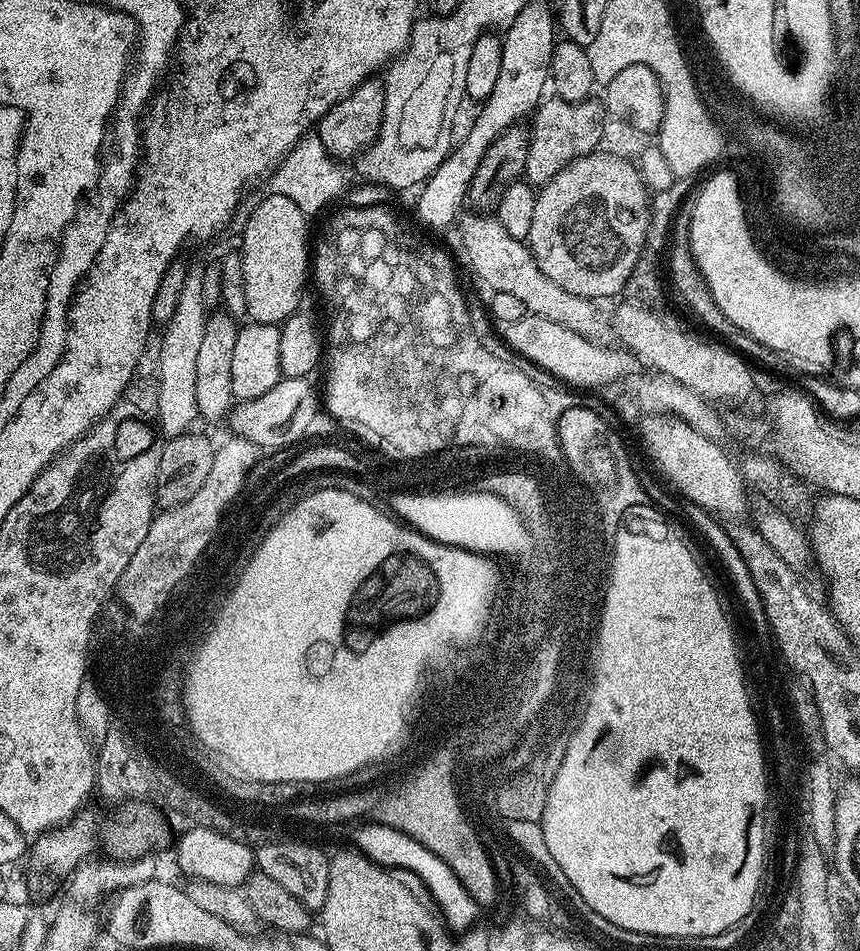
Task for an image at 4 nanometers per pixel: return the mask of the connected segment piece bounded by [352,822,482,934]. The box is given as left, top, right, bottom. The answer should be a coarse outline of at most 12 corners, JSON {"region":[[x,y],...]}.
{"region":[[364,822],[355,851],[418,874],[453,933],[481,905],[438,855],[392,826]]}

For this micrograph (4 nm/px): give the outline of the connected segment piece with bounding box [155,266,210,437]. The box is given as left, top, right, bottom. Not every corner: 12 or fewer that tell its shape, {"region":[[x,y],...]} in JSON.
{"region":[[189,267],[160,340],[155,419],[165,437],[198,420],[194,377],[210,315]]}

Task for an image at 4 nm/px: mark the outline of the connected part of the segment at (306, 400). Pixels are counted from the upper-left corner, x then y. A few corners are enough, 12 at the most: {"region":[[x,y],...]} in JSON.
{"region":[[284,376],[262,398],[239,401],[232,432],[261,450],[308,432],[311,379]]}

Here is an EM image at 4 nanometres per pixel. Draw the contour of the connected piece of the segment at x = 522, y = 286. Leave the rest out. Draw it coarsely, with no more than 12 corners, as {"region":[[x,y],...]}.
{"region":[[492,214],[461,215],[472,272],[582,338],[610,336],[597,301],[550,282]]}

